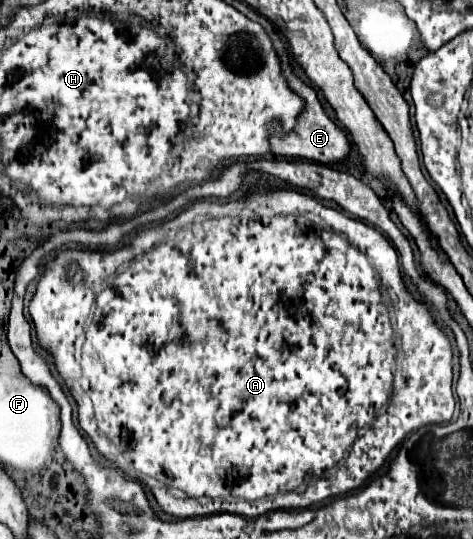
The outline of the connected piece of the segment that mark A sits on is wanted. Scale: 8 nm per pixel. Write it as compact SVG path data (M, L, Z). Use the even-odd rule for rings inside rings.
M265 182L253 184L253 190L239 200L193 202L177 218L165 224L141 228L136 236L120 247L61 250L45 266L45 272L39 278L37 290L29 302L29 314L35 324L37 342L53 356L59 376L65 380L69 392L77 400L79 424L91 436L97 452L111 460L131 480L145 484L153 492L161 510L175 518L197 518L217 512L257 518L281 508L309 508L331 496L347 494L361 488L385 464L385 460L407 434L419 430L425 424L449 422L455 408L451 390L453 350L449 338L435 324L425 302L417 300L409 292L399 270L397 252L387 238L373 226L323 206L309 194L283 188L279 190ZM391 302L395 310L395 332L389 318L388 306ZM83 336L85 342L79 344L79 354L76 354L75 340ZM397 344L405 352L405 358L401 360L407 386L393 392ZM359 438L363 440L363 446L355 446Z

